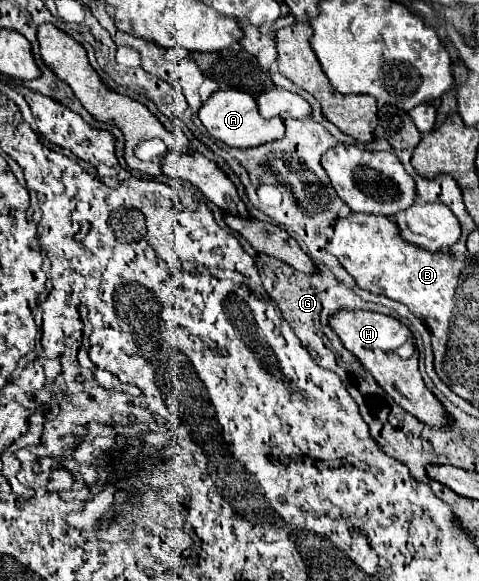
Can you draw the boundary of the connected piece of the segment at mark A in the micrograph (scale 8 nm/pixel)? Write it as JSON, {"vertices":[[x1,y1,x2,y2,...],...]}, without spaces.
{"vertices":[[218,90,214,92,200,108,198,118,206,126,208,134,218,138,220,142,232,146,232,148,252,148,266,142,282,140,284,136,284,122,280,118,264,120,258,112,258,104,252,96,238,90]]}

